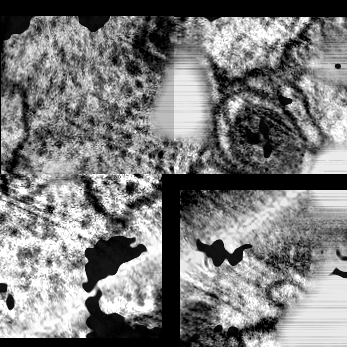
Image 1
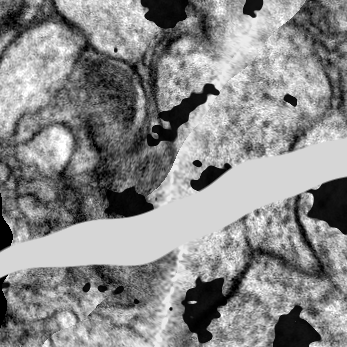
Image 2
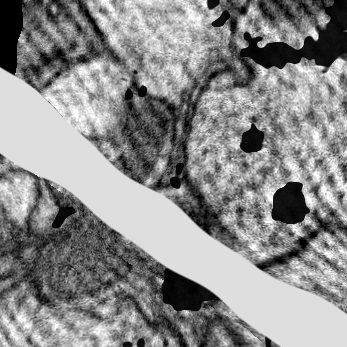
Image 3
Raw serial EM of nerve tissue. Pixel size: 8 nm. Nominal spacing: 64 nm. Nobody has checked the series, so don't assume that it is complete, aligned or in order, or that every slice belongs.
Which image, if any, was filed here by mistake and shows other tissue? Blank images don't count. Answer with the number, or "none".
none

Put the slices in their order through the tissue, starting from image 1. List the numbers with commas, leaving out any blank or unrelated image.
1, 2, 3

